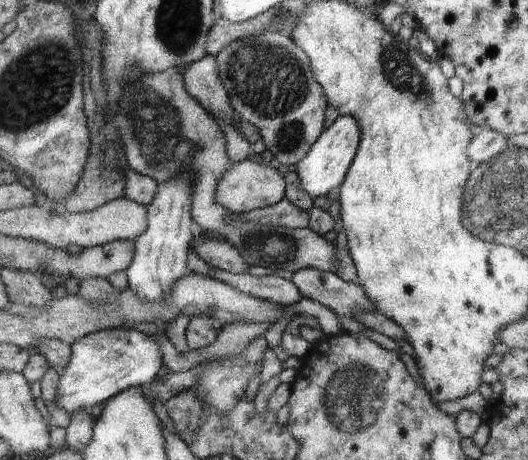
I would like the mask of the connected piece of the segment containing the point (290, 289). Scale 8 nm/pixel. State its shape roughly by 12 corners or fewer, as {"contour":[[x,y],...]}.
{"contour":[[214,268],[211,277],[247,295],[293,307],[303,299],[294,280]]}

